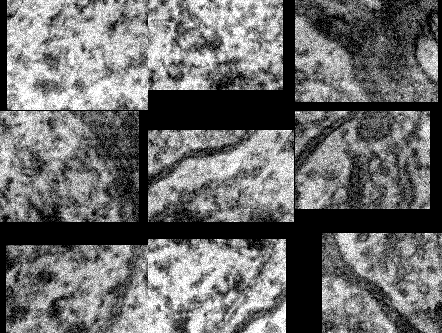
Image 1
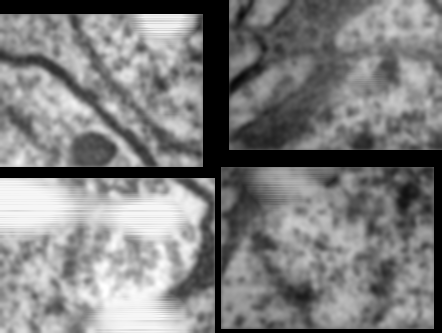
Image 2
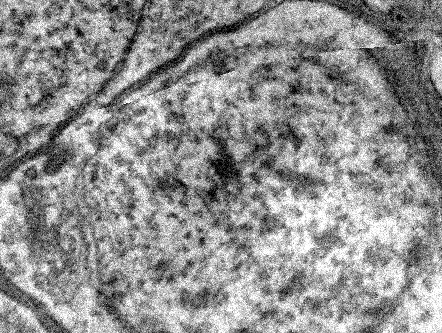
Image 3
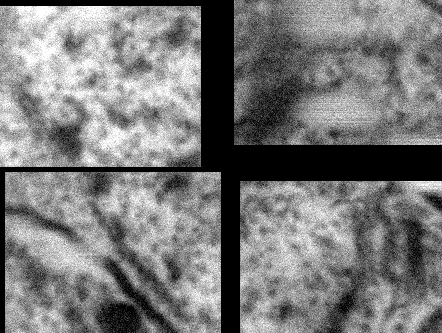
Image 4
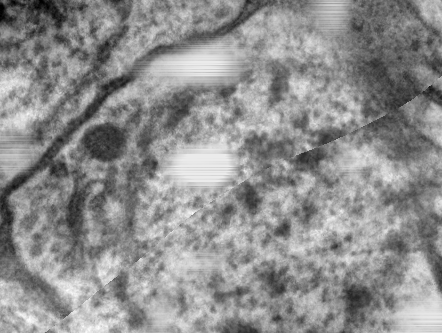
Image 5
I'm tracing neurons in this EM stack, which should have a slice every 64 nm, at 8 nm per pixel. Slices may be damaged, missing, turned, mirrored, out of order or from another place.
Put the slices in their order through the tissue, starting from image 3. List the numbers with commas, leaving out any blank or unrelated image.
3, 1, 4, 5, 2

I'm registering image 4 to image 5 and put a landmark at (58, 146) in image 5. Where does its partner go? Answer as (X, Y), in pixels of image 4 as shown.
(160, 323)

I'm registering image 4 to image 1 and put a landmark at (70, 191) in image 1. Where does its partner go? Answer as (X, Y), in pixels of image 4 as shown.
(53, 18)

